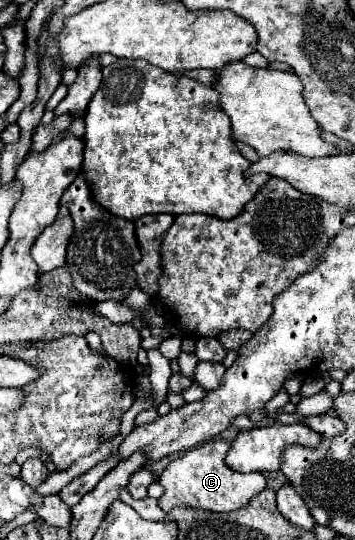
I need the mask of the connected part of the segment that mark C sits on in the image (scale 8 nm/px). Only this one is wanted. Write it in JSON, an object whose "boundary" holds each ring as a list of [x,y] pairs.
{"boundary":[[[209,441],[171,461],[159,477],[159,483],[165,487],[165,493],[159,497],[161,509],[169,513],[175,507],[193,507],[213,513],[229,513],[247,507],[247,503],[265,489],[267,477],[261,473],[239,473],[229,469],[225,465],[227,449],[227,441]]]}

